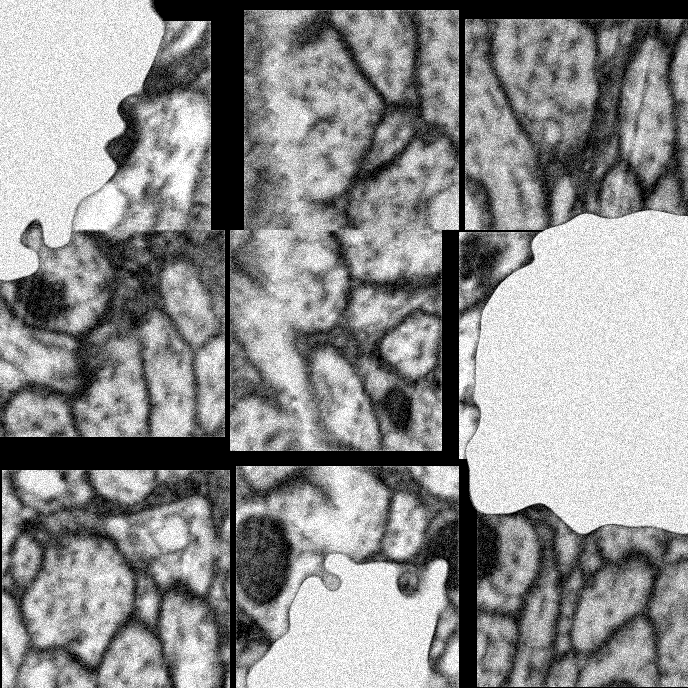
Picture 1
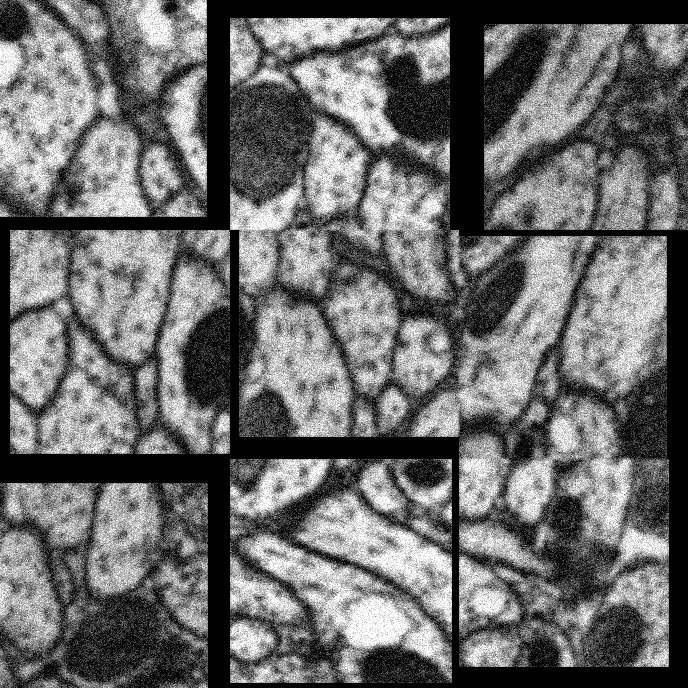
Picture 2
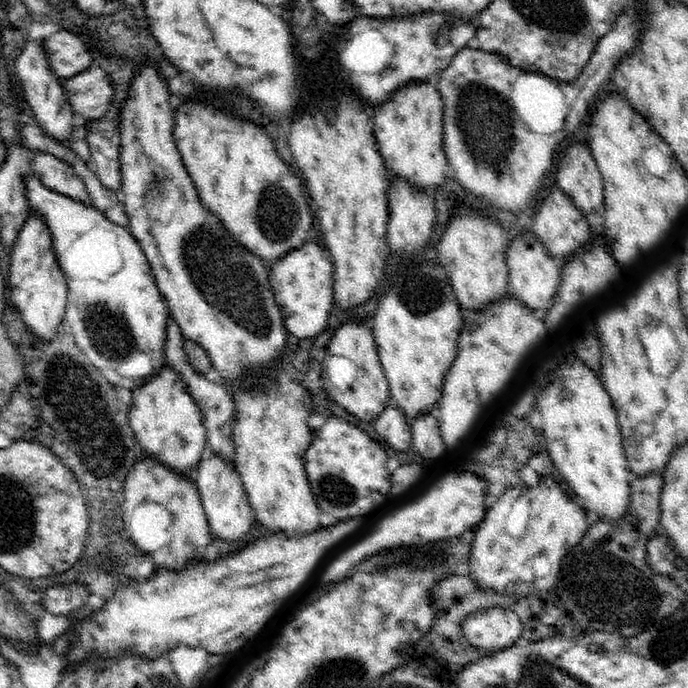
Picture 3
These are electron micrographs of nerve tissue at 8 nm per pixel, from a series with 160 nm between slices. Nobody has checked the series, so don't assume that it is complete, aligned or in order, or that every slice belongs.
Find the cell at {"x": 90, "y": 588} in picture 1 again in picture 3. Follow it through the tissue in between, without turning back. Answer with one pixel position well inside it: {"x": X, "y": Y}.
{"x": 660, "y": 404}

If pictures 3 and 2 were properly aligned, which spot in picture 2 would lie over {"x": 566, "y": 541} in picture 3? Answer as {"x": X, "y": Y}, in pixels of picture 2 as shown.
{"x": 158, "y": 588}

